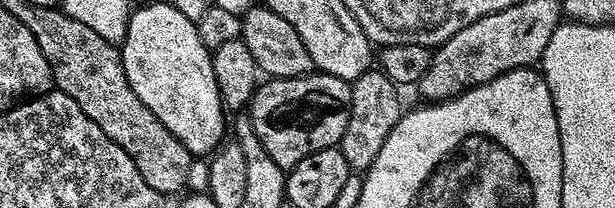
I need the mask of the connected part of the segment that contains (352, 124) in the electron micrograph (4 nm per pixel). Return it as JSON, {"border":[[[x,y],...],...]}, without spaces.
{"border":[[[378,68],[367,70],[357,81],[351,83],[351,115],[349,124],[345,124],[345,136],[339,141],[338,148],[352,172],[366,172],[373,160],[377,160],[381,144],[385,144],[389,132],[393,132],[393,128],[399,123],[399,94],[400,87]]]}

